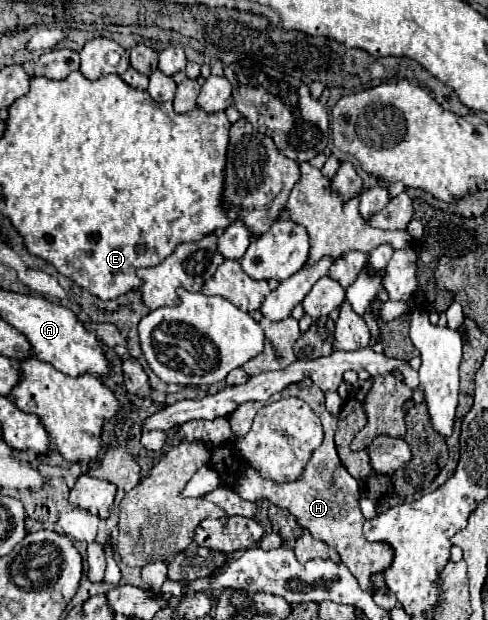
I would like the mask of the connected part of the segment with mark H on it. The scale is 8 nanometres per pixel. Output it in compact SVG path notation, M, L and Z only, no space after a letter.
M291 384L289 388L285 388L283 392L273 395L268 402L249 401L241 404L231 416L231 428L235 436L243 436L249 432L256 413L266 404L287 398L287 396L297 396L301 400L305 400L311 410L321 418L323 430L325 430L325 438L323 444L317 448L317 452L313 454L313 458L309 460L309 464L305 466L305 472L301 476L299 482L289 482L285 486L277 486L275 482L269 482L265 478L261 478L253 468L243 466L241 468L241 476L237 480L237 492L241 494L241 498L249 500L249 502L257 502L257 500L269 500L271 504L289 510L301 528L307 528L311 532L311 536L315 540L325 542L327 546L335 548L337 554L341 556L341 562L349 568L349 572L355 576L355 580L359 582L361 590L373 594L373 576L387 570L393 562L393 550L387 542L369 542L363 536L363 514L359 510L359 484L357 480L345 470L345 466L341 464L335 444L333 444L333 434L337 430L337 418L333 414L329 414L325 410L325 394L321 392L319 386L311 384L309 388L299 388L297 384Z

